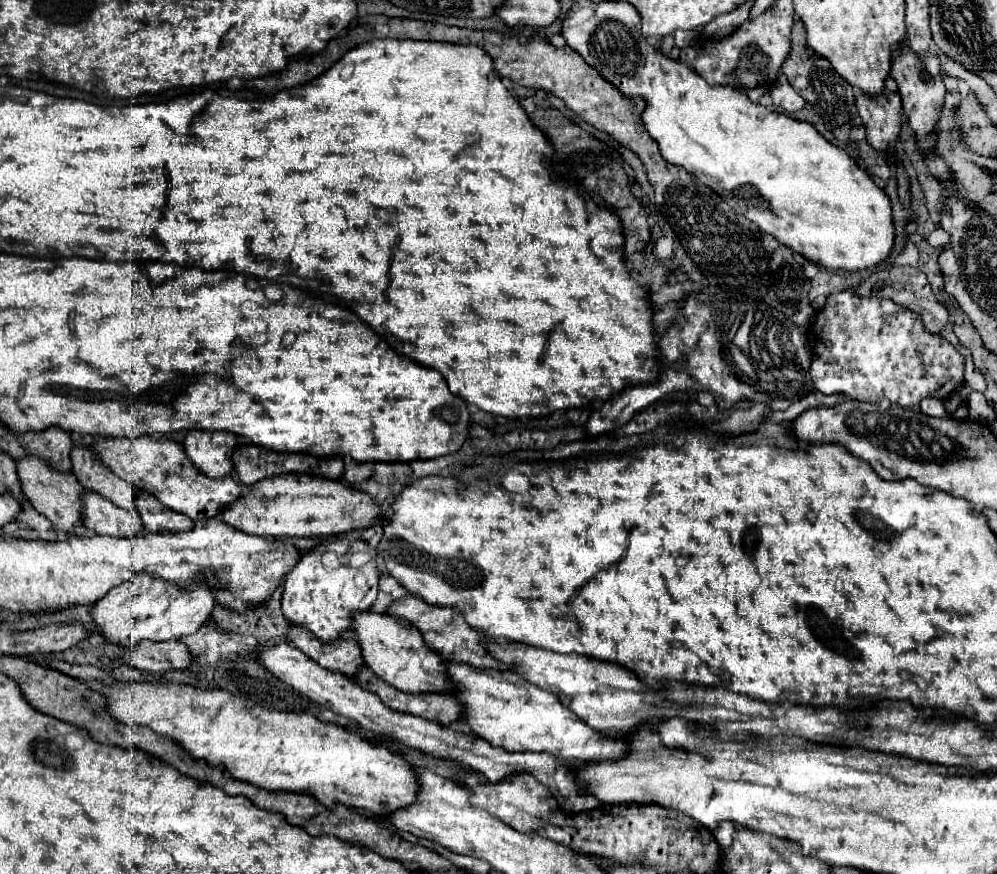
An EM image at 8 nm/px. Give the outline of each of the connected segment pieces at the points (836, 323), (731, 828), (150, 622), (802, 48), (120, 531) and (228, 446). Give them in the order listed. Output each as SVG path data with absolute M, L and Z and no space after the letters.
M852 290L830 294L824 310L816 314L812 336L810 346L814 360L810 374L816 390L822 394L838 392L864 402L880 402L886 398L898 406L912 406L928 396L946 398L964 382L964 356L960 356L946 338L928 334L922 326L920 314L896 306L890 298L860 298Z
M722 822L720 828L714 832L718 844L722 846L722 850L724 850L724 848L728 850L728 846L732 846L732 836L734 836L734 832L736 832L736 826L734 826L732 822Z
M138 574L128 582L112 588L92 608L92 618L100 626L102 636L120 646L136 646L140 640L170 640L194 634L214 610L216 600L204 578L196 578L186 592L182 586L164 582L150 574Z
M796 20L792 28L792 52L790 52L788 62L784 62L782 66L782 74L788 78L792 88L820 114L822 120L824 120L824 106L856 106L856 96L854 96L852 86L836 74L836 70L826 58L818 56L806 44L806 28L802 20Z
M84 490L82 492L82 522L88 530L104 536L138 536L138 532L144 528L140 514L136 510L124 510L116 504L112 504L108 498Z
M190 430L184 438L184 450L188 458L208 478L224 478L232 474L232 450L236 436L232 432L212 430Z

